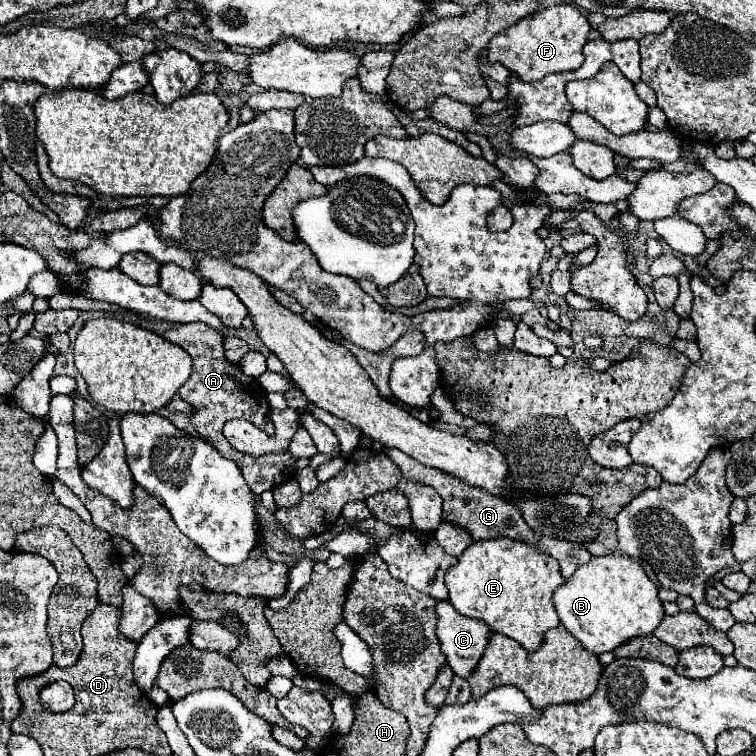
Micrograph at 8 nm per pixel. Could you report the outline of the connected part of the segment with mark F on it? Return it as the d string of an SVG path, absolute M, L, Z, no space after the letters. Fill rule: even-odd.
M561 2L541 12L533 12L515 22L505 32L491 38L487 46L487 58L491 64L499 62L511 70L523 82L535 82L551 72L577 70L583 64L583 44L587 42L591 26L587 18L573 4Z

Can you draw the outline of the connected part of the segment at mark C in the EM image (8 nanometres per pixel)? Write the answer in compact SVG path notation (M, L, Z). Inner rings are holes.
M439 602L437 604L437 638L441 642L441 650L447 658L447 664L453 668L453 672L461 678L469 678L477 666L477 662L481 660L489 636L491 636L491 628L475 618L467 618L457 614L457 610L449 604L449 602Z

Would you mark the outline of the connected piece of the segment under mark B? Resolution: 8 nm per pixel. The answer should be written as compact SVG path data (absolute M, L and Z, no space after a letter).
M621 554L593 556L555 590L553 602L561 624L593 654L613 652L635 636L653 634L665 616L657 586L647 578L641 564Z

